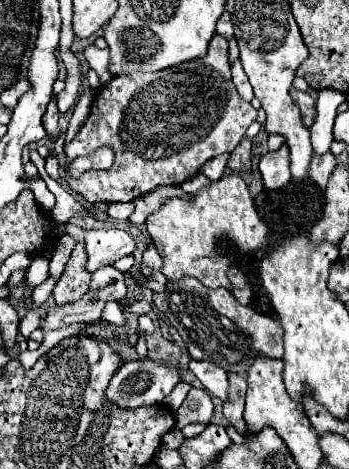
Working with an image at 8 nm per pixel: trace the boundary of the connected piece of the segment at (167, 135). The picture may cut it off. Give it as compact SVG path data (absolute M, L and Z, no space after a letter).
M213 36L209 44L209 52L201 60L191 60L173 68L165 68L161 72L131 72L115 76L107 86L95 94L91 114L85 126L79 130L73 142L65 146L67 162L75 156L89 156L97 148L113 148L115 162L107 170L87 170L79 180L65 174L65 180L73 192L79 192L89 204L97 200L105 202L131 202L157 186L163 184L183 184L185 180L199 174L201 166L223 154L235 150L235 146L243 140L245 130L255 122L257 110L241 100L231 80L231 66L229 66L229 52L227 42L221 36Z

